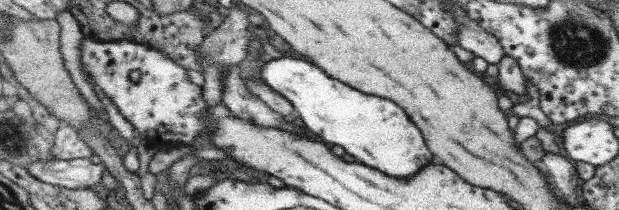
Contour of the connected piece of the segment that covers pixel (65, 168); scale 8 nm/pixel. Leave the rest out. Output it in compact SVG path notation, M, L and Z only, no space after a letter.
M50 158L50 160L38 160L30 164L29 172L47 184L88 189L101 182L105 168L103 162L93 164L86 158L73 160Z

